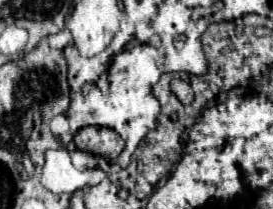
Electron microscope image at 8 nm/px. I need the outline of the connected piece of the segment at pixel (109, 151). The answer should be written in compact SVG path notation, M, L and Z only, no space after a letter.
M101 126L81 128L75 134L73 142L79 150L87 150L105 158L117 158L125 148L125 140L121 140L117 132L113 132L111 128L101 128Z

